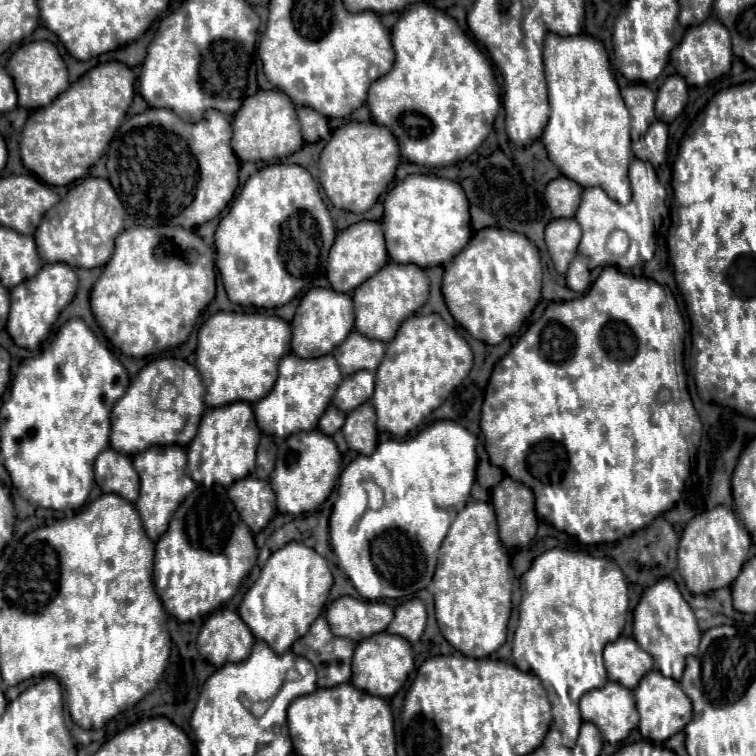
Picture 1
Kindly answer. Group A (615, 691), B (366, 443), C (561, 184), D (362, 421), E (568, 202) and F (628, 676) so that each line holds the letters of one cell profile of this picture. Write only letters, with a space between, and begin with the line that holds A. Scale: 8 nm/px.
A
B D
C E
F

